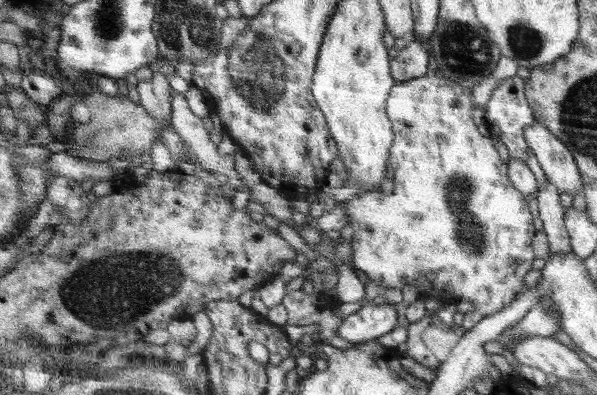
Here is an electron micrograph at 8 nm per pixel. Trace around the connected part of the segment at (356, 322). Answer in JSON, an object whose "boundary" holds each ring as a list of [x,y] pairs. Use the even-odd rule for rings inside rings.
{"boundary":[[[383,301],[368,303],[345,317],[338,336],[356,343],[376,340],[399,325],[398,315],[394,304]]]}

